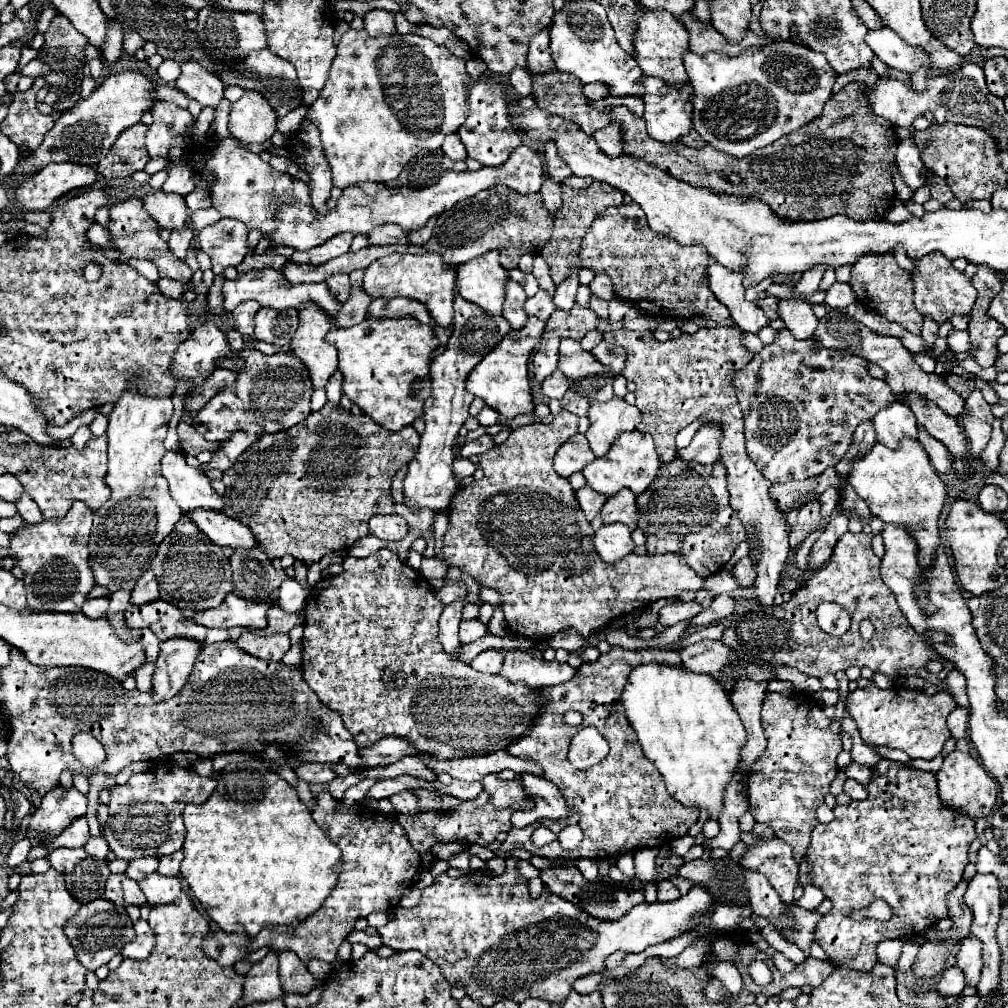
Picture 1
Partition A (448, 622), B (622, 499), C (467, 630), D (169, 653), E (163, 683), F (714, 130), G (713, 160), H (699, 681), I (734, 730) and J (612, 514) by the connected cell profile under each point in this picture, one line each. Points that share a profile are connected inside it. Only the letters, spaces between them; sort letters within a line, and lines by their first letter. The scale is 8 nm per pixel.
A
B J
C
D E
F
G
H I

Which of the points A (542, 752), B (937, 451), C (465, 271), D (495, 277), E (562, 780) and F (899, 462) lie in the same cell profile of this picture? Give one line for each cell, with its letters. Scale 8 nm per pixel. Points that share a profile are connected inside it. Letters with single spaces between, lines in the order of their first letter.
A E
B
C D
F

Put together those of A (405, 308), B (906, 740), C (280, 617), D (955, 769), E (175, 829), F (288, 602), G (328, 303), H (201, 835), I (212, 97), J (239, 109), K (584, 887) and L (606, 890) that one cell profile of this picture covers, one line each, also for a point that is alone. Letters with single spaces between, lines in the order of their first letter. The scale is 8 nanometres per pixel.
A
B
C
D
E
F
G
H
I
J
K L

